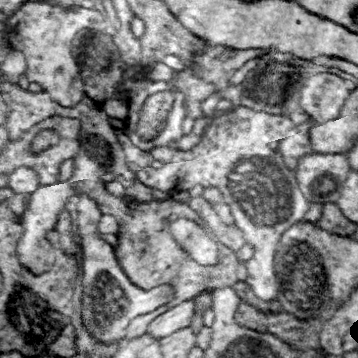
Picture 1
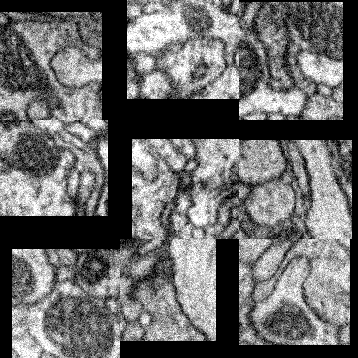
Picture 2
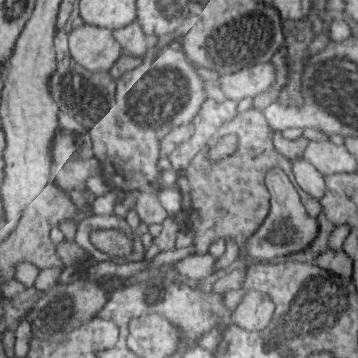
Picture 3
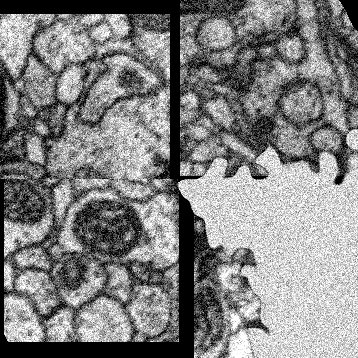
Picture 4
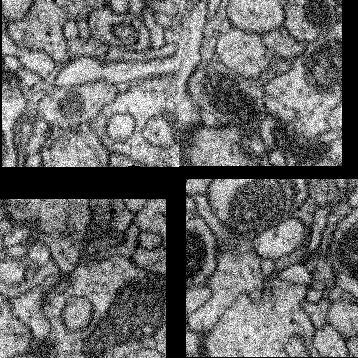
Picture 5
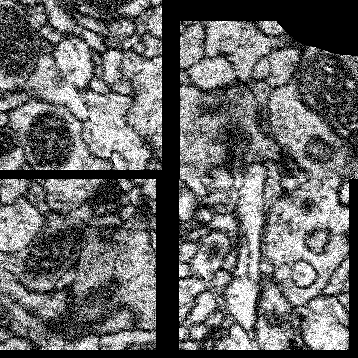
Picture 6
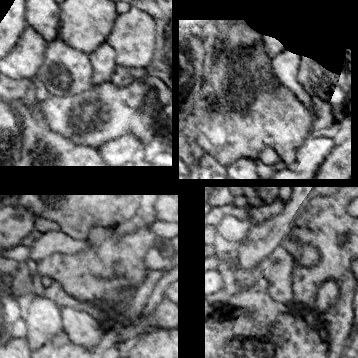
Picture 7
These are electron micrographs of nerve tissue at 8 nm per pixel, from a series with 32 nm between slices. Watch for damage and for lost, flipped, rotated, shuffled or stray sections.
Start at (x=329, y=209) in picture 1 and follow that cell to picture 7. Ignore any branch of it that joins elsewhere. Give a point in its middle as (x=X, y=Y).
(x=11, y=89)

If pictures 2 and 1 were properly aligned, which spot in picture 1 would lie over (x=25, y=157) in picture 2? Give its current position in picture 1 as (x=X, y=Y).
(x=88, y=61)

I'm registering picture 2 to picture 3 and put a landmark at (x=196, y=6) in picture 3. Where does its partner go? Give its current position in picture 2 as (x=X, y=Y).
(x=66, y=270)

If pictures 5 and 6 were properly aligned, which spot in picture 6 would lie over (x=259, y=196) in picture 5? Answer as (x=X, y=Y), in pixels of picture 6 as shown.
(x=8, y=47)

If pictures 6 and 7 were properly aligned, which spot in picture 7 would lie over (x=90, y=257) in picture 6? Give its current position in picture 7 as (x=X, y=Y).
(x=206, y=106)

